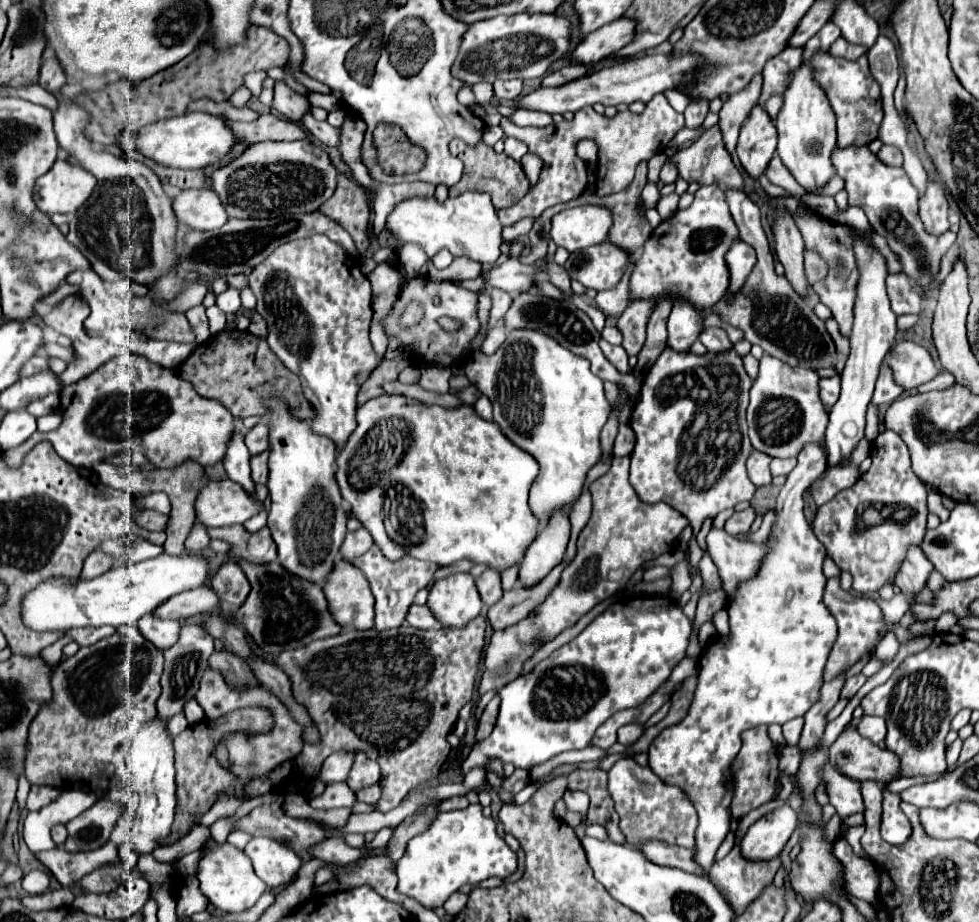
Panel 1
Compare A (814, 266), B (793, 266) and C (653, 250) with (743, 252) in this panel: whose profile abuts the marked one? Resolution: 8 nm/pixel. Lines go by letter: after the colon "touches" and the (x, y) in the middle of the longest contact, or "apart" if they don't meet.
A: apart
B: apart
C: touches (727, 265)

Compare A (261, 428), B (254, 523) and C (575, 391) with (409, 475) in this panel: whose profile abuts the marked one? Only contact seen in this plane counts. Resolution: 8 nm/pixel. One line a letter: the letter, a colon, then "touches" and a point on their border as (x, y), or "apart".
A: apart
B: apart
C: touches (532, 458)

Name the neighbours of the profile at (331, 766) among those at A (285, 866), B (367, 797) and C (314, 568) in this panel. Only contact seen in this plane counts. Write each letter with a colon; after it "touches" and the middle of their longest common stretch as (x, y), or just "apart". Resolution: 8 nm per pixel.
A: apart
B: apart
C: apart

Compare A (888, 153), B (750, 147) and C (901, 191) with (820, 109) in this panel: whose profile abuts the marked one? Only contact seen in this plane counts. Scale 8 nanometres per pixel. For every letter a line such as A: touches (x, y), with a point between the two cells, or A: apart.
A: apart
B: touches (777, 136)
C: touches (831, 160)

